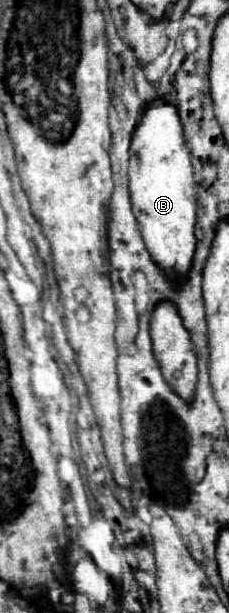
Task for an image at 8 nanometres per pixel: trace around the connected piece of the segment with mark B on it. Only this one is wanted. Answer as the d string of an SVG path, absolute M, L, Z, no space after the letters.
M167 100L149 102L131 136L129 148L129 192L139 230L151 258L159 268L183 276L195 254L195 210L197 182L193 178L191 156L183 136L179 110Z

